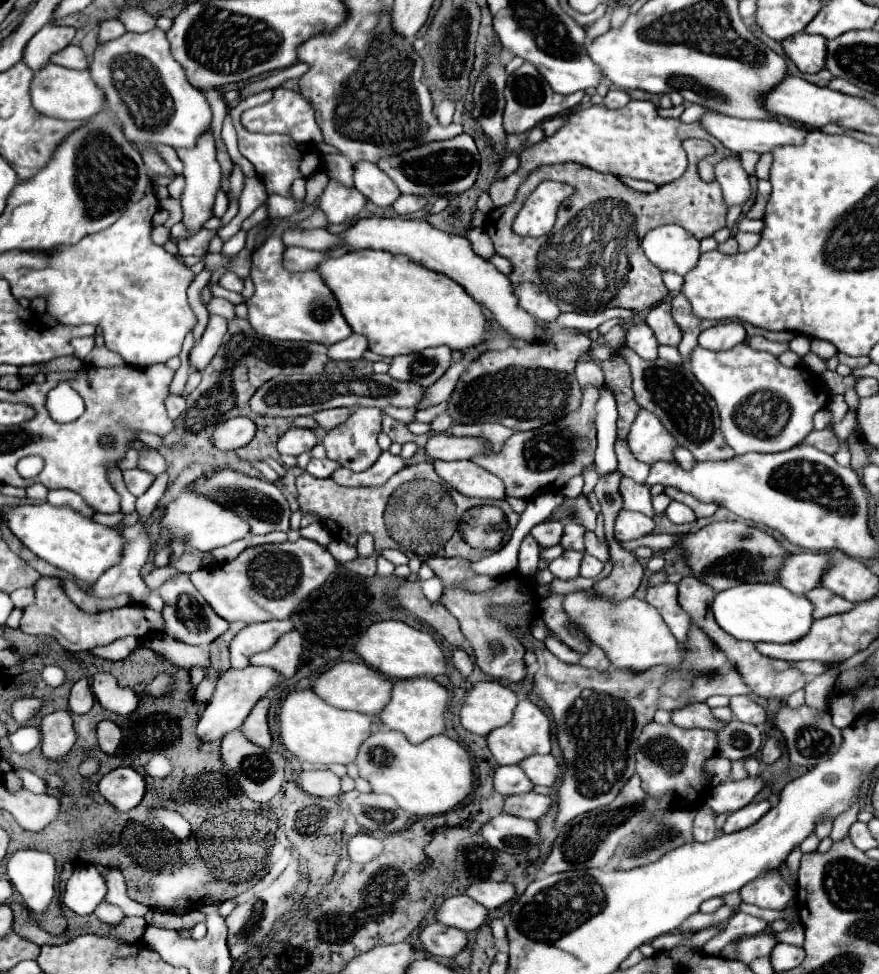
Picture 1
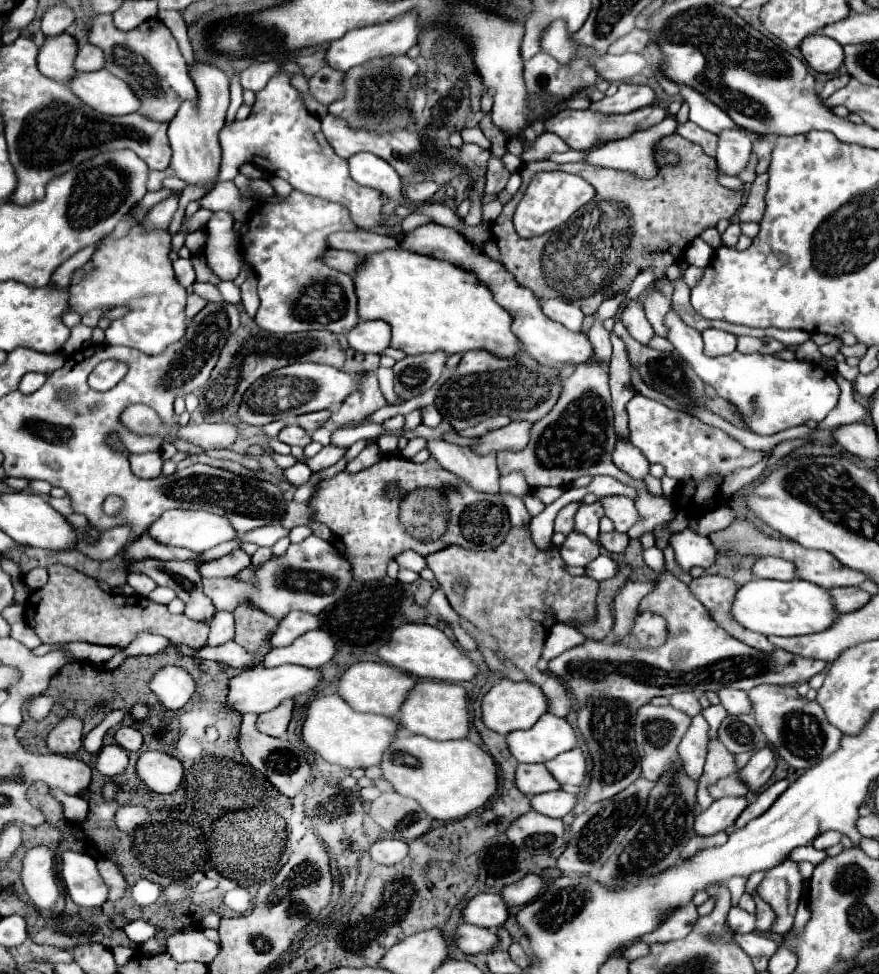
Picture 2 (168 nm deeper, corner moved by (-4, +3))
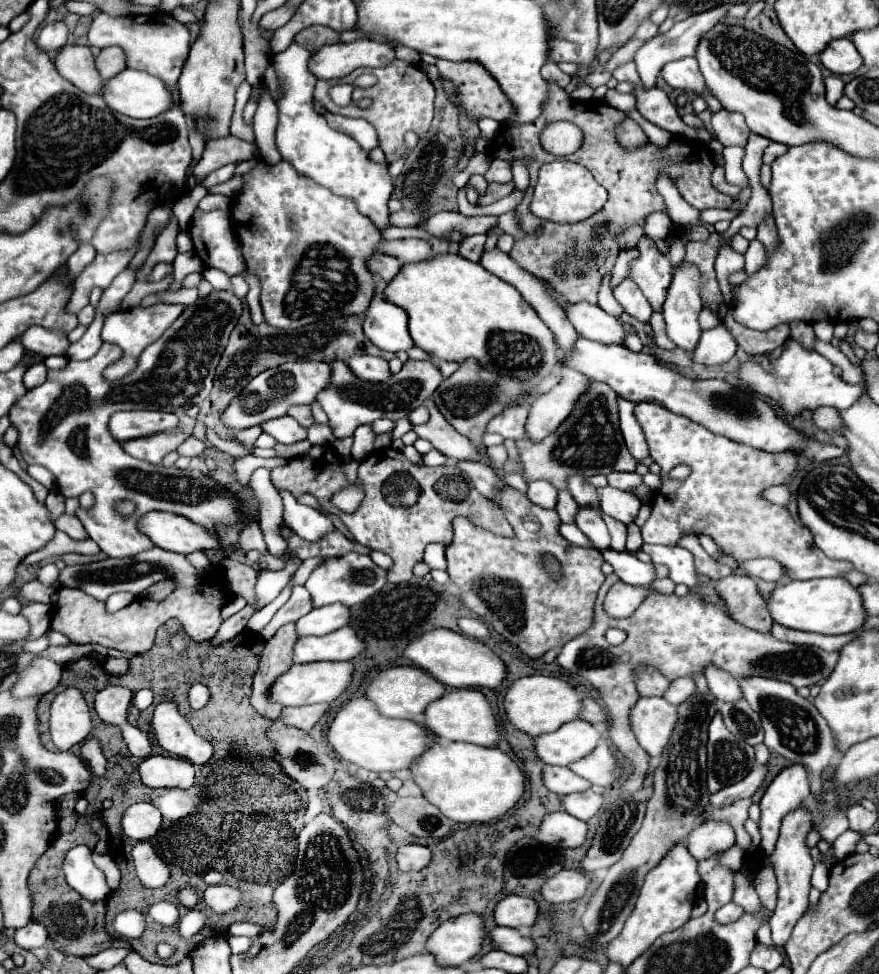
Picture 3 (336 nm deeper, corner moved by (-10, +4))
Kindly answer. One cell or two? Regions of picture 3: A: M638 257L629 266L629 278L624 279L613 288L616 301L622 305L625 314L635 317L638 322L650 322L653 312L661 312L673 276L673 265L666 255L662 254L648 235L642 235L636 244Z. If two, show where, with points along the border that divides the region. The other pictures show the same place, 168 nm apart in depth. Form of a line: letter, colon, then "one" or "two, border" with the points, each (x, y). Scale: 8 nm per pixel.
A: two, border (629, 277), (639, 288), (653, 311)

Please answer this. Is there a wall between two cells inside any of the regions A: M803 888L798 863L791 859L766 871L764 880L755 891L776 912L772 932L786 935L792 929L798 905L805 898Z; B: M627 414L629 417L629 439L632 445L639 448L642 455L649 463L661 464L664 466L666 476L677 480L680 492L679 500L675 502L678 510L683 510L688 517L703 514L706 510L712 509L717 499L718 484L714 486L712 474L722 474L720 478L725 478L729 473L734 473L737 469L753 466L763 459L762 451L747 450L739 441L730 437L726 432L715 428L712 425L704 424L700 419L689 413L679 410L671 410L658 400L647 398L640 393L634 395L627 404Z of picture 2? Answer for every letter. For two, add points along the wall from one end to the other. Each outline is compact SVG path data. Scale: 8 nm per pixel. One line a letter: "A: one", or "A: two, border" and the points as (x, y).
A: one
B: one

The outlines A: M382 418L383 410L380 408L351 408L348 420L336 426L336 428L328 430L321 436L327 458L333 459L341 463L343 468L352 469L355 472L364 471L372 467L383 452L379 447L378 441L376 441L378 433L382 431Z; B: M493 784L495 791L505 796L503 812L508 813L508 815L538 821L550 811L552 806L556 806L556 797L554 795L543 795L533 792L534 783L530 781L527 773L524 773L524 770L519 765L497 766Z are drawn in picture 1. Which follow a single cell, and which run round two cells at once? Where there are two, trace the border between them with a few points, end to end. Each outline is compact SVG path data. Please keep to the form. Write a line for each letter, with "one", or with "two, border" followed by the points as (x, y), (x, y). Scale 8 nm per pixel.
A: one
B: two, border (532, 792), (518, 793), (505, 796)

